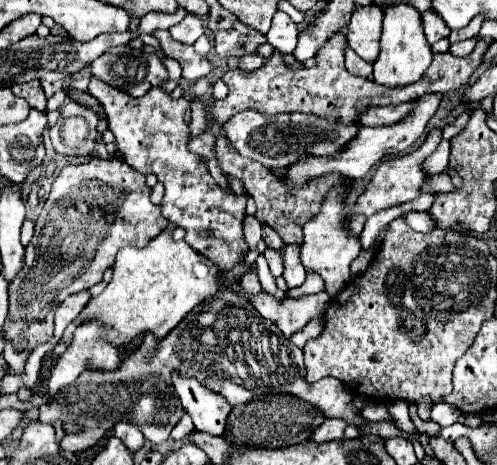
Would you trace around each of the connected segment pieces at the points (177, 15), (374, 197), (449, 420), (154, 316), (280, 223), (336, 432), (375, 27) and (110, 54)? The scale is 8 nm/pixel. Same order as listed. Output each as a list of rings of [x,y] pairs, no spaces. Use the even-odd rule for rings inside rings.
[[[177,8],[173,14],[167,12],[149,12],[143,16],[143,34],[151,34],[153,30],[169,30],[175,26],[187,12],[183,8]]]
[[[433,128],[433,130],[427,134],[425,142],[423,142],[417,150],[413,150],[413,152],[409,152],[409,154],[403,154],[403,156],[395,156],[395,158],[383,160],[383,162],[379,164],[377,172],[373,174],[371,182],[367,184],[367,188],[361,192],[361,196],[357,198],[355,206],[351,208],[349,222],[351,222],[355,216],[359,216],[359,214],[363,214],[365,218],[369,218],[369,216],[373,216],[373,214],[377,214],[377,212],[381,212],[381,210],[391,208],[391,206],[399,206],[399,204],[417,200],[419,194],[423,194],[423,192],[421,192],[421,186],[423,186],[425,180],[427,180],[427,174],[425,174],[425,170],[423,170],[423,162],[435,152],[435,148],[439,146],[439,142],[441,142],[441,128]]]
[[[439,402],[439,404],[435,404],[433,410],[431,410],[431,420],[437,422],[439,426],[451,426],[451,424],[457,422],[459,414],[461,414],[461,412],[459,412],[455,406]]]
[[[169,224],[165,232],[149,240],[145,248],[125,246],[119,250],[113,264],[113,280],[97,298],[85,306],[81,316],[71,322],[71,328],[83,320],[99,318],[105,326],[113,328],[107,340],[113,342],[119,350],[123,350],[125,344],[129,344],[141,332],[153,332],[157,338],[163,338],[185,318],[185,314],[201,304],[205,296],[213,296],[213,292],[241,284],[241,278],[251,272],[245,256],[241,258],[241,264],[235,264],[231,270],[217,268],[217,264],[201,256],[201,252],[189,248],[185,240],[175,242],[171,236],[173,228],[175,226]]]
[[[221,134],[217,136],[214,152],[221,172],[227,178],[237,178],[237,180],[243,182],[245,190],[253,196],[253,200],[257,204],[257,214],[255,216],[259,220],[263,220],[265,224],[269,224],[283,238],[283,242],[301,242],[303,240],[301,230],[303,230],[305,222],[309,222],[319,212],[319,208],[323,204],[323,198],[331,192],[331,188],[335,188],[337,184],[343,182],[343,176],[339,176],[337,172],[331,172],[327,176],[321,176],[321,178],[309,182],[301,192],[285,192],[283,184],[279,182],[279,176],[275,176],[269,168],[263,168],[261,164],[257,164],[253,160],[241,158],[231,146],[227,146],[225,137],[222,137]]]
[[[327,418],[321,428],[317,432],[313,432],[313,436],[309,436],[307,442],[311,444],[323,444],[323,442],[329,442],[329,440],[339,440],[343,438],[343,432],[349,424],[345,420],[333,420],[333,418]]]
[[[375,4],[353,8],[351,12],[347,24],[347,42],[363,60],[373,62],[377,58],[381,20],[383,20],[383,10],[375,8]]]
[[[115,46],[107,50],[91,62],[91,68],[99,80],[113,84],[133,98],[143,96],[149,88],[167,80],[167,70],[155,54],[129,46]]]

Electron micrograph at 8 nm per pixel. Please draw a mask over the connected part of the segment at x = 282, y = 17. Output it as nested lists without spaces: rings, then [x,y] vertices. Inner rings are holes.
[[[275,12],[271,28],[267,32],[267,42],[275,50],[283,54],[291,54],[295,50],[297,36],[299,36],[299,26],[285,12]]]

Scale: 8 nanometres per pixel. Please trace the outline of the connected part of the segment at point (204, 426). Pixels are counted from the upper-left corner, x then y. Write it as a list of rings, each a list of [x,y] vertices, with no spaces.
[[[177,371],[173,372],[172,381],[185,412],[193,418],[195,428],[205,434],[221,436],[225,432],[231,404],[223,396],[217,396],[217,392],[209,392],[201,382],[185,378]]]

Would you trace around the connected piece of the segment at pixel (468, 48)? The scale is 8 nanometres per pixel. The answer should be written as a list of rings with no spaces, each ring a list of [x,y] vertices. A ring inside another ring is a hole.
[[[474,37],[464,41],[452,43],[450,45],[449,52],[451,52],[451,54],[453,54],[454,56],[467,56],[473,51],[478,40],[478,37]]]

